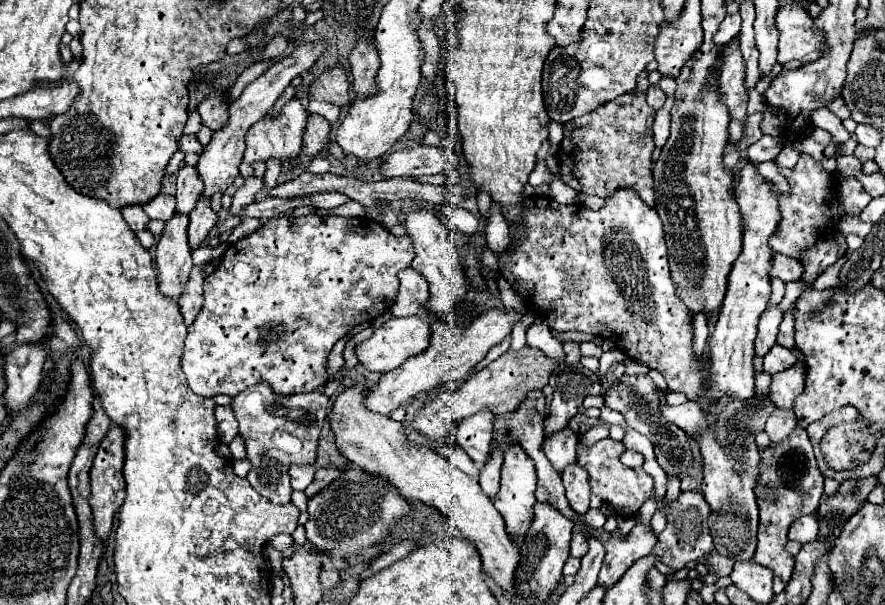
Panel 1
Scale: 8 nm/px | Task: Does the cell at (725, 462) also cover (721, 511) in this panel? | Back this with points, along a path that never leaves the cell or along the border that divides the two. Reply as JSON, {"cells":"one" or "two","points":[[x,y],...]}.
{"cells":"one","points":[[725,501]]}

